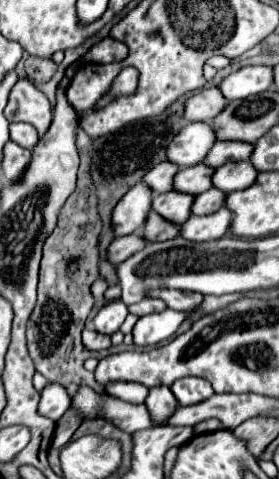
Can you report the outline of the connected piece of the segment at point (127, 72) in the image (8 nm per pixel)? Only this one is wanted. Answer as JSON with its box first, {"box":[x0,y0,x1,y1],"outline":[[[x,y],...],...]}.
{"box":[94,66,140,108],"outline":[[[126,66],[120,70],[120,74],[116,76],[116,80],[112,82],[110,90],[98,100],[98,104],[94,108],[104,108],[108,106],[112,100],[120,98],[120,96],[132,96],[138,88],[138,78],[140,78],[140,72],[134,70],[132,66]]]}

